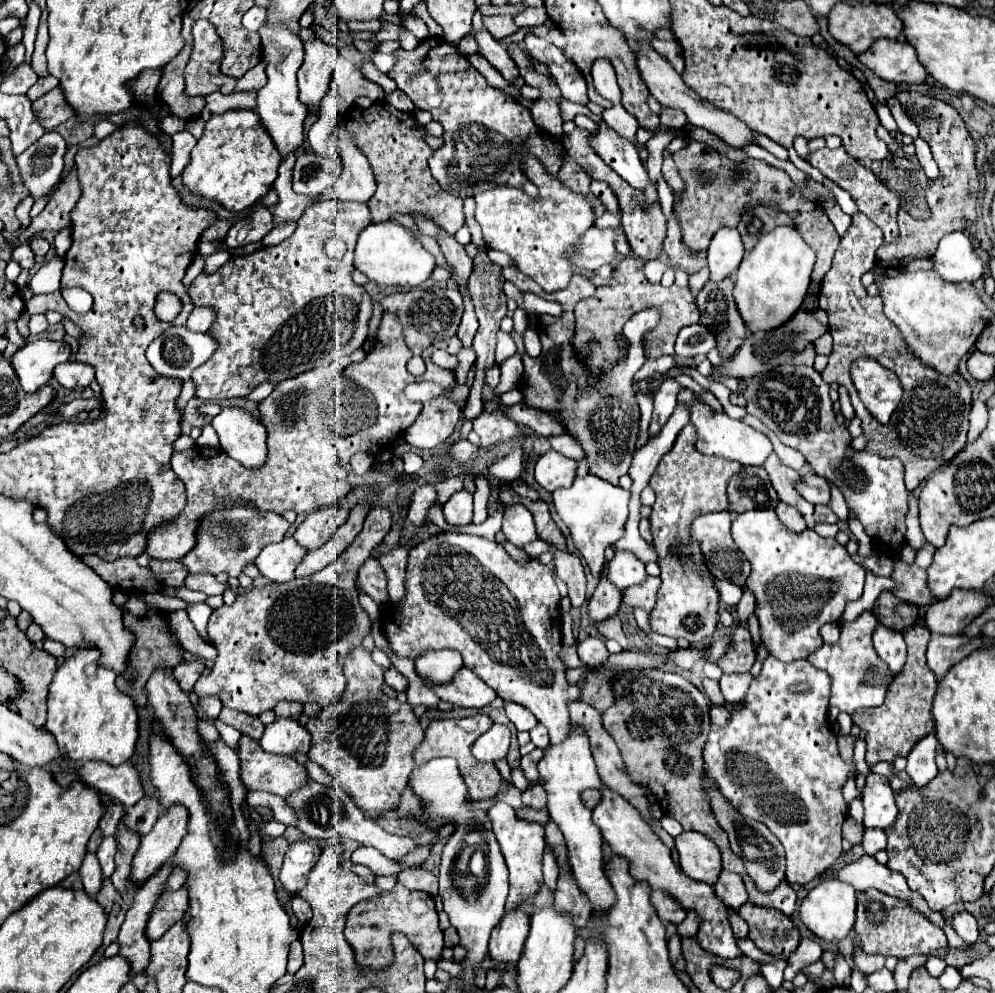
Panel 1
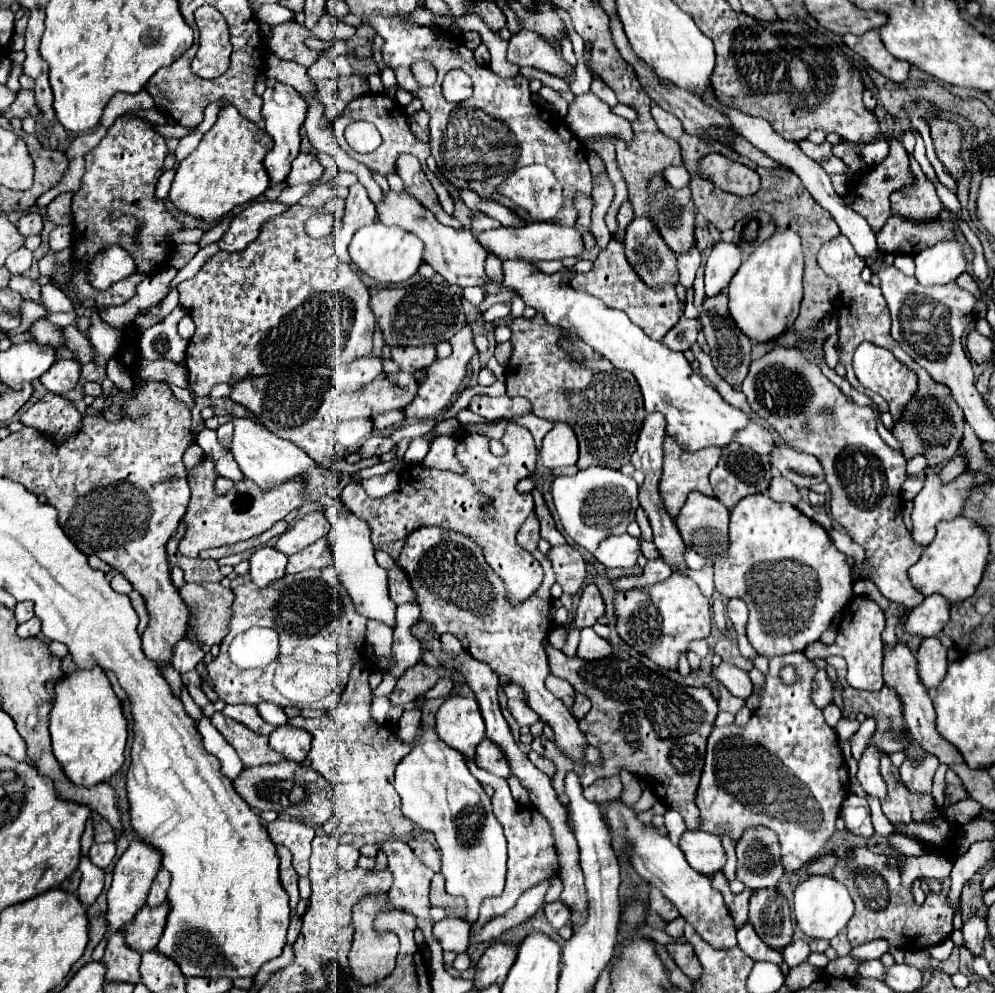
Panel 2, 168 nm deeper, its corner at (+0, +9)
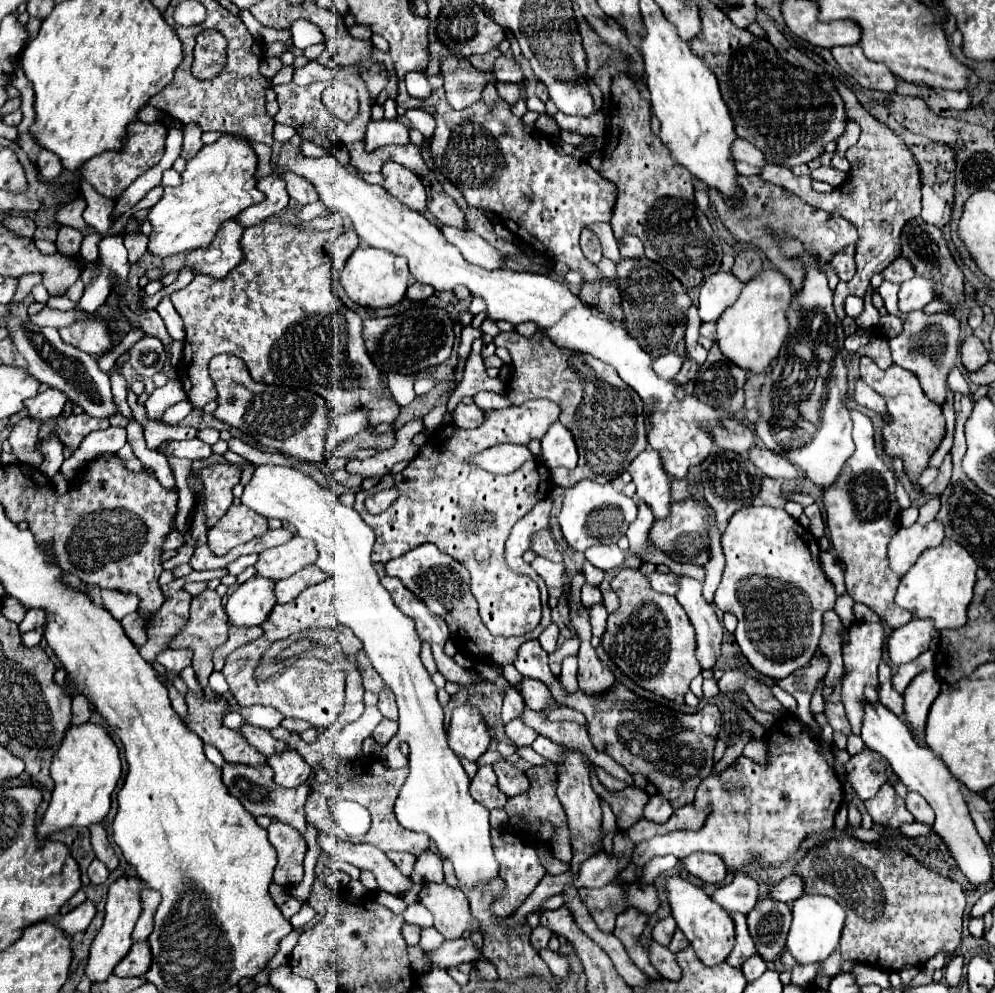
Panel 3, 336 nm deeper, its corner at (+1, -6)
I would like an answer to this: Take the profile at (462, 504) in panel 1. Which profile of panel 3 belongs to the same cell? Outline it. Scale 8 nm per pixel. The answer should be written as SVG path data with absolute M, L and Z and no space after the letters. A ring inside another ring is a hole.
M529 400L521 406L487 412L485 424L475 430L463 430L457 426L437 430L403 472L385 476L369 492L357 492L353 508L377 536L371 560L387 564L417 544L433 542L445 554L465 564L471 572L471 590L479 602L483 624L491 634L523 636L531 632L542 615L539 588L531 578L515 574L507 568L503 550L513 524L521 520L537 500L549 496L553 486L551 474L543 464L529 460L517 472L497 476L473 464L471 456L501 442L527 444L531 440L539 440L557 418L557 404L549 400ZM389 488L395 488L399 498L385 512L369 514L365 510L365 498Z

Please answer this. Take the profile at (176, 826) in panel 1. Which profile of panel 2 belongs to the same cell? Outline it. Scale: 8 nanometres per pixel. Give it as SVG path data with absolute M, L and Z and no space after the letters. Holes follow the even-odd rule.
M132 839L126 853L114 865L114 879L112 879L112 887L108 891L108 911L106 911L108 933L116 933L122 927L126 927L130 921L134 921L134 915L146 903L150 885L158 871L160 871L160 853L154 853L154 849L150 849L150 845L146 845L138 839Z

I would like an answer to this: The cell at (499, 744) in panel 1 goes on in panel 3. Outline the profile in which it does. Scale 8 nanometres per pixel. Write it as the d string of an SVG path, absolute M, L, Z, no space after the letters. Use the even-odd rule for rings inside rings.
M481 764L471 780L471 796L485 808L503 808L507 796L497 786L497 776L489 764Z

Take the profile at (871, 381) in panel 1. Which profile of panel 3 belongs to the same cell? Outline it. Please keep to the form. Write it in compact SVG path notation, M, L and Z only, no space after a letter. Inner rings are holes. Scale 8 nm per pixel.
M861 358L859 370L865 384L885 398L887 412L893 416L893 432L883 432L883 444L885 444L887 456L891 458L899 456L905 464L905 470L917 476L927 468L931 454L937 450L945 434L945 418L941 414L941 406L933 404L925 396L925 392L921 392L917 376L913 376L909 370L899 368L897 364L893 364L887 370L881 370L877 368L877 364L873 364L873 360Z

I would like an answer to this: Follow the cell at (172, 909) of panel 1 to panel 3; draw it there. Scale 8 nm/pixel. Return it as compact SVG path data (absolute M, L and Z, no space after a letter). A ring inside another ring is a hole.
M147 940L135 942L127 956L121 960L121 964L115 966L113 974L117 976L143 976L151 966L151 952Z

